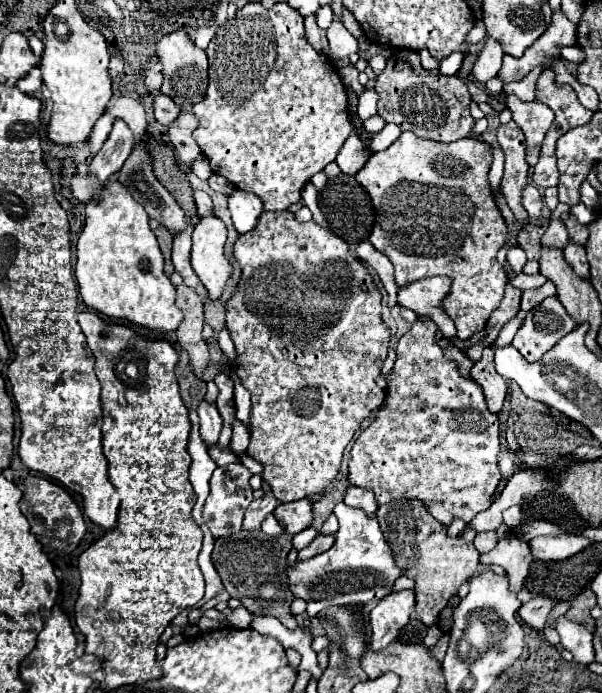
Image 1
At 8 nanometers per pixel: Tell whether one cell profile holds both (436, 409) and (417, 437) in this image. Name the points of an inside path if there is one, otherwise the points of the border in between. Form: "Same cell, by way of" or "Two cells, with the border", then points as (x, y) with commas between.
Same cell, by way of (420, 420)

